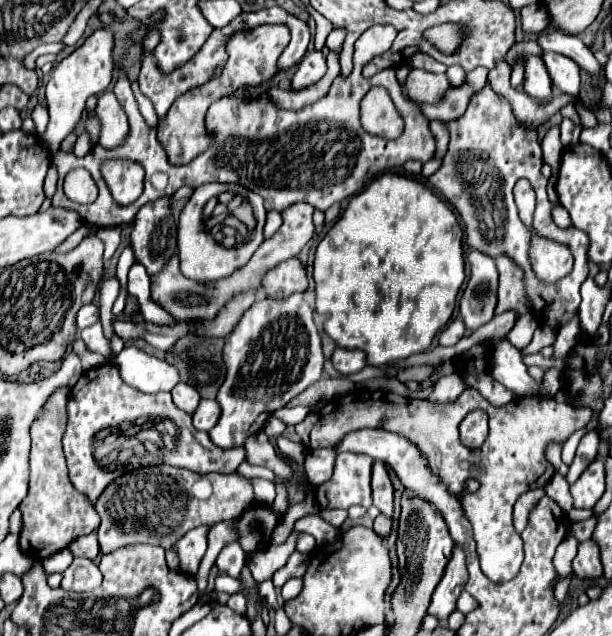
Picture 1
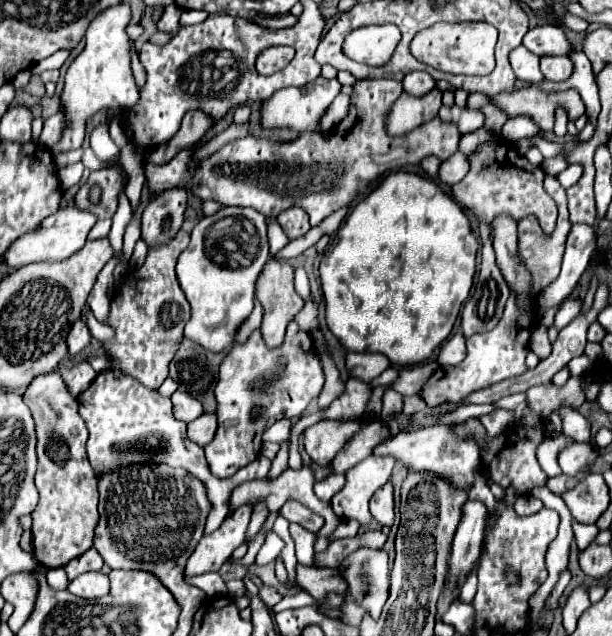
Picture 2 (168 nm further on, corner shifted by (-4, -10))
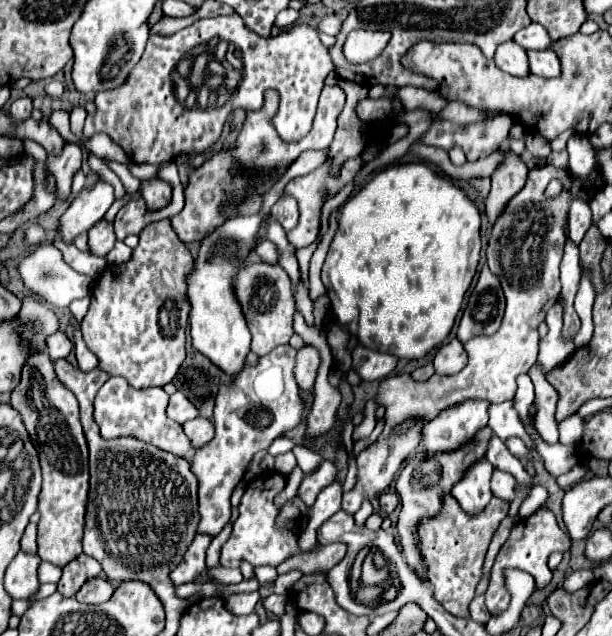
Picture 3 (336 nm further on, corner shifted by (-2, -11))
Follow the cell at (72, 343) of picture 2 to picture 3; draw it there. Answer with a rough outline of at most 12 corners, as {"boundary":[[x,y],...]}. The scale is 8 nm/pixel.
{"boundary":[[55,332],[47,338],[49,358],[67,358],[73,342],[65,332]]}

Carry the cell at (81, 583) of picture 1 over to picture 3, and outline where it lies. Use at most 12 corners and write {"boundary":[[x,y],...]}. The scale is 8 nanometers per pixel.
{"boundary":[[107,578],[87,580],[75,598],[83,604],[103,604],[113,594]]}

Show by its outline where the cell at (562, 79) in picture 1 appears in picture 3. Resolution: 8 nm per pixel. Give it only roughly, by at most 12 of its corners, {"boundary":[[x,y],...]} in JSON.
{"boundary":[[551,48],[527,52],[531,74],[561,76],[561,60]]}

